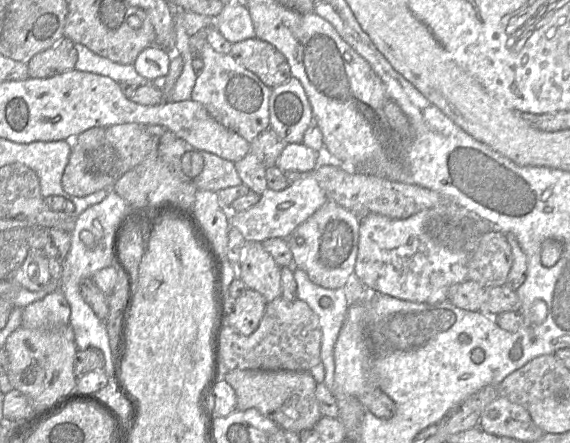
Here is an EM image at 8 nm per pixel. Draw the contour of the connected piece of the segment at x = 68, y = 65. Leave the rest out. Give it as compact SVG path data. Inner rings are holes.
M63 38L28 62L29 78L49 78L74 70L77 59L75 43L68 38Z

